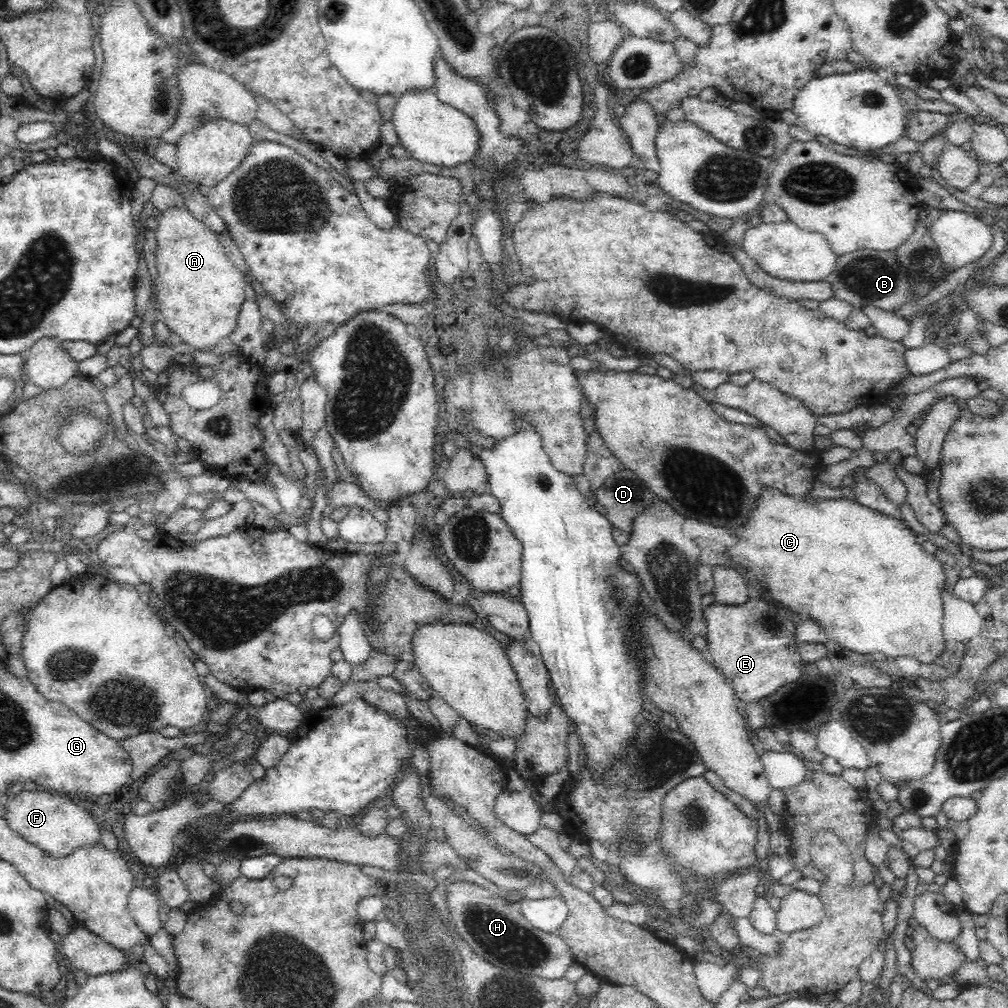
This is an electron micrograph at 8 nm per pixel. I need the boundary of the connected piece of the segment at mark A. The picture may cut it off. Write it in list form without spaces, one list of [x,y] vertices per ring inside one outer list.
[[[184,206],[164,211],[155,230],[157,249],[155,259],[159,272],[159,303],[160,318],[168,329],[178,335],[184,344],[196,351],[215,352],[220,340],[229,337],[237,325],[240,309],[247,299],[246,281],[239,269],[228,259],[224,247],[216,241],[216,233],[205,224],[194,218]]]

